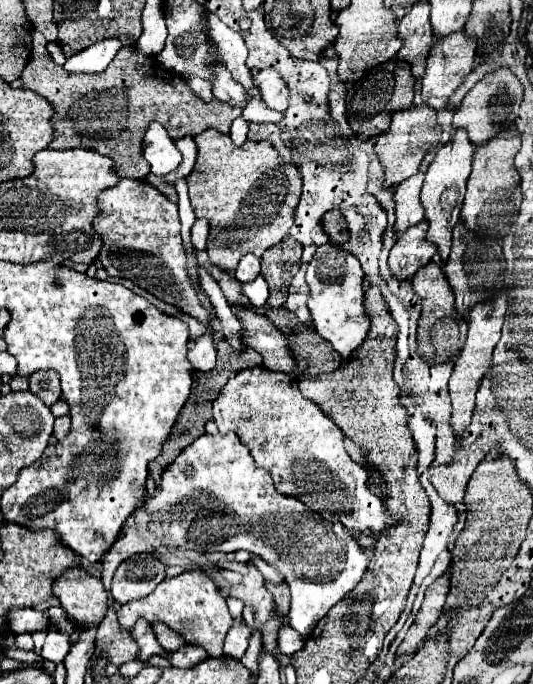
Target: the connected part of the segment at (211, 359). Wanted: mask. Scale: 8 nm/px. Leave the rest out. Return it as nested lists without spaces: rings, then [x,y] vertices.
[[[212,320],[208,326],[208,334],[200,336],[196,342],[190,342],[188,346],[188,360],[198,372],[210,372],[216,366],[216,348],[212,342],[214,332],[218,332],[222,326],[218,320]]]

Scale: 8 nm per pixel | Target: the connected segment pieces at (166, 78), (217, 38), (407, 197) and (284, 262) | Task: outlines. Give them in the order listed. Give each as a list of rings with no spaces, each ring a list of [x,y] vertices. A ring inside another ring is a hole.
[[[34,30],[34,42],[32,42],[32,58],[28,66],[24,68],[20,80],[22,86],[28,90],[36,90],[38,94],[46,96],[48,102],[52,102],[56,114],[54,114],[54,140],[50,144],[52,150],[64,150],[64,148],[90,148],[100,154],[106,154],[114,160],[114,170],[122,178],[146,178],[150,168],[146,158],[142,156],[142,142],[144,134],[150,126],[150,122],[160,122],[172,140],[184,138],[184,136],[198,136],[200,132],[214,128],[222,134],[230,132],[230,124],[236,116],[242,114],[244,108],[230,106],[228,102],[218,102],[218,98],[212,98],[210,102],[202,102],[190,86],[186,86],[186,80],[178,74],[170,74],[158,66],[154,56],[146,56],[138,50],[136,42],[130,46],[124,46],[118,56],[110,62],[110,66],[98,74],[66,74],[62,66],[56,66],[50,54],[46,52],[46,38]]]
[[[208,14],[208,30],[210,30],[210,42],[212,42],[212,60],[220,60],[226,64],[226,68],[232,72],[232,76],[246,88],[252,90],[252,70],[246,66],[248,48],[244,44],[244,38],[238,30],[226,26],[216,14]]]
[[[420,166],[416,176],[396,186],[396,192],[394,192],[396,218],[398,218],[394,226],[396,232],[404,232],[406,228],[418,224],[424,218],[424,208],[420,202],[420,188],[424,182],[424,174],[426,174],[426,166]]]
[[[292,236],[274,244],[262,254],[262,276],[270,286],[268,306],[284,306],[288,286],[294,274],[300,270],[302,244]]]

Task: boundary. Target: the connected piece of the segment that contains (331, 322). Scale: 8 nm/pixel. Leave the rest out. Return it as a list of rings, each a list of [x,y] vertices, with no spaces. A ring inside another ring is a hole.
[[[324,244],[316,250],[312,262],[308,264],[306,280],[310,284],[310,298],[308,308],[314,318],[316,332],[326,338],[342,356],[350,356],[368,336],[370,318],[364,308],[364,272],[354,258],[354,254],[342,250],[336,244]]]

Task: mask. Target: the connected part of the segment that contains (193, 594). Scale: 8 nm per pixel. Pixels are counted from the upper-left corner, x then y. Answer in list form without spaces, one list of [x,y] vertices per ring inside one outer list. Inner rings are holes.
[[[200,570],[182,572],[174,578],[160,582],[156,586],[156,590],[152,594],[148,594],[146,598],[123,604],[116,612],[116,616],[120,622],[120,630],[127,632],[133,629],[135,622],[140,617],[143,617],[148,624],[162,622],[168,628],[172,628],[176,634],[180,634],[186,642],[202,646],[210,658],[224,656],[222,644],[232,626],[232,616],[228,612],[226,598],[216,588],[216,584],[210,580],[210,576],[206,576]]]

